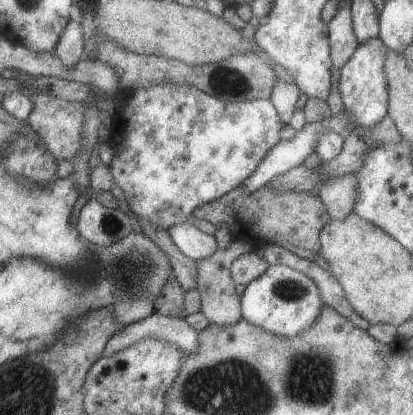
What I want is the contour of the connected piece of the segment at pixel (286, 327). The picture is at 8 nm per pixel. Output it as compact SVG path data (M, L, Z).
M281 264L267 267L245 287L242 295L243 321L279 337L295 337L303 329L311 327L319 317L321 305L317 285L302 272Z

